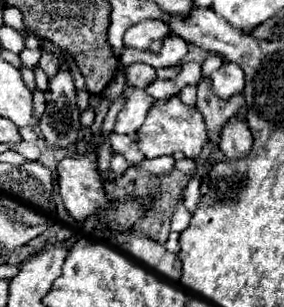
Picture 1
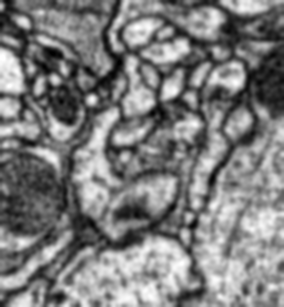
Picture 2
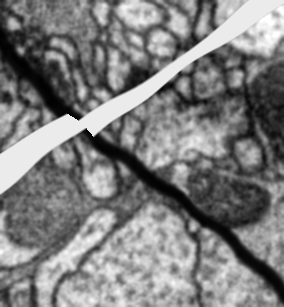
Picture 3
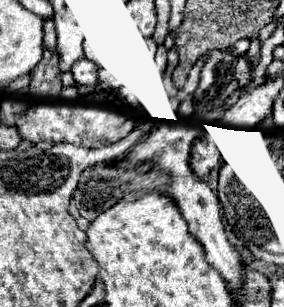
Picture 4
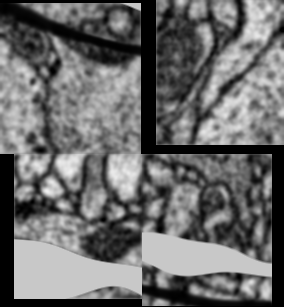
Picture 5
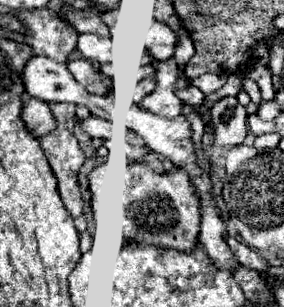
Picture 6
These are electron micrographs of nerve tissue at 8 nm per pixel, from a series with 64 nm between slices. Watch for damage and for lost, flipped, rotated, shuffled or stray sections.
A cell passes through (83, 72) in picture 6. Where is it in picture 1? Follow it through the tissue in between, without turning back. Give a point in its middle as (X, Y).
(215, 61)

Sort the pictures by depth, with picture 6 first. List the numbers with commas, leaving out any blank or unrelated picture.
6, 2, 1, 3, 4, 5

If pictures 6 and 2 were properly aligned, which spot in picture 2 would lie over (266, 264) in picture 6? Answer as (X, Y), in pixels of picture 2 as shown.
(25, 262)

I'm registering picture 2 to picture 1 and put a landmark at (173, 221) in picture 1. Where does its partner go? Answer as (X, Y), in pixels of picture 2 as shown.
(179, 211)

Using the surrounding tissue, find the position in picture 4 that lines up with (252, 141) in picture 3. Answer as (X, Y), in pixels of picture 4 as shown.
(6, 123)

